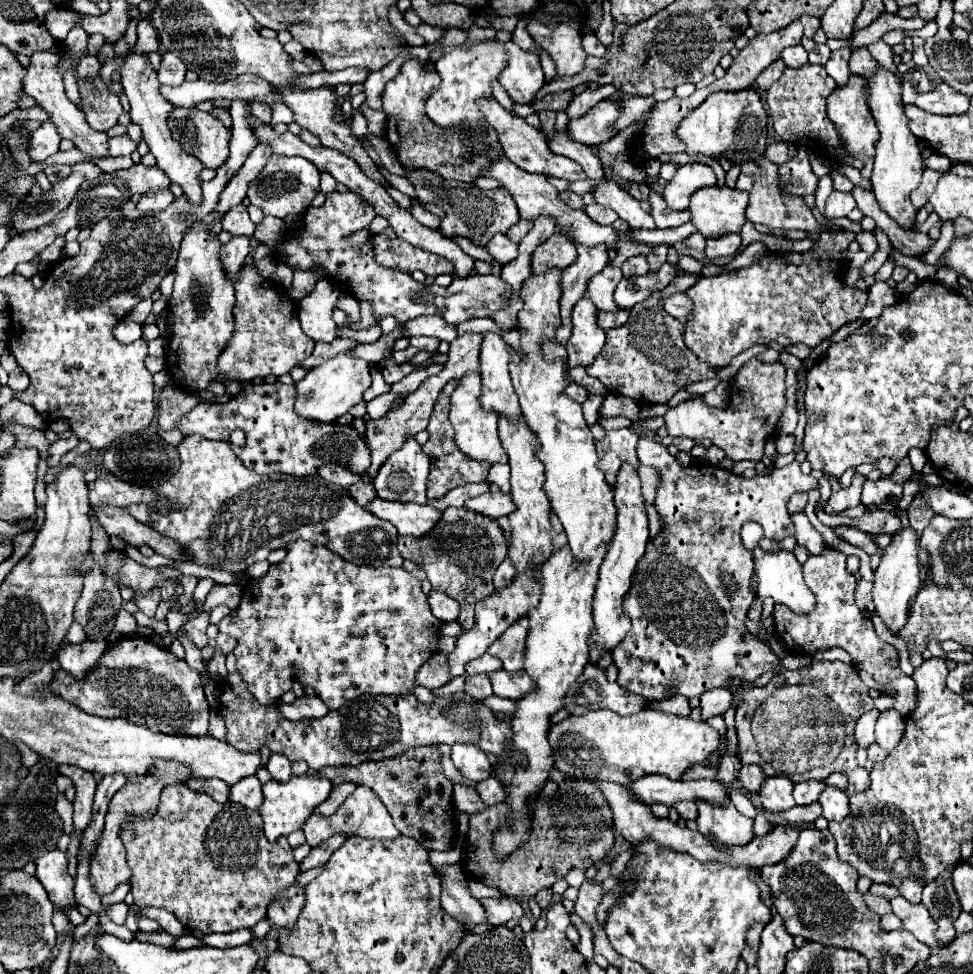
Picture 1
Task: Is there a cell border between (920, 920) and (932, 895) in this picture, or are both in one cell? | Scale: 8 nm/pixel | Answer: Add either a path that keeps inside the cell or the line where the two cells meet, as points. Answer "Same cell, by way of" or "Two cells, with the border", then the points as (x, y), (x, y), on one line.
Two cells, with the border (922, 903), (929, 911), (931, 918), (938, 924), (936, 933), (938, 939), (944, 945)

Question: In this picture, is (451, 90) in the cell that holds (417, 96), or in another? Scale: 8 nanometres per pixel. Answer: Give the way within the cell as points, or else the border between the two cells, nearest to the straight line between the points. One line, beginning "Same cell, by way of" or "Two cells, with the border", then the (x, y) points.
Two cells, with the border (436, 71), (441, 77), (441, 85), (427, 100), (427, 116), (435, 124), (442, 127), (464, 124), (467, 124), (469, 127)

